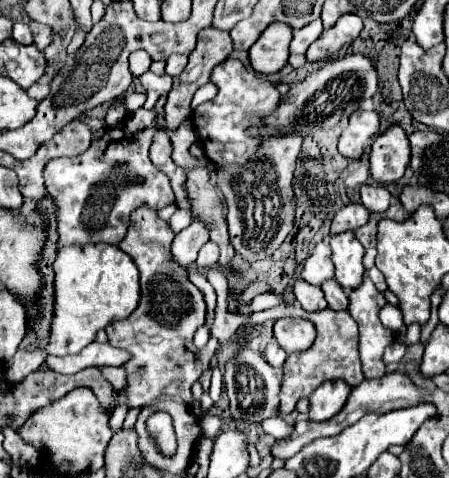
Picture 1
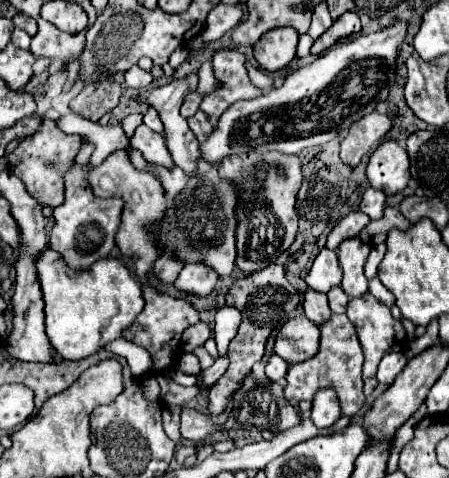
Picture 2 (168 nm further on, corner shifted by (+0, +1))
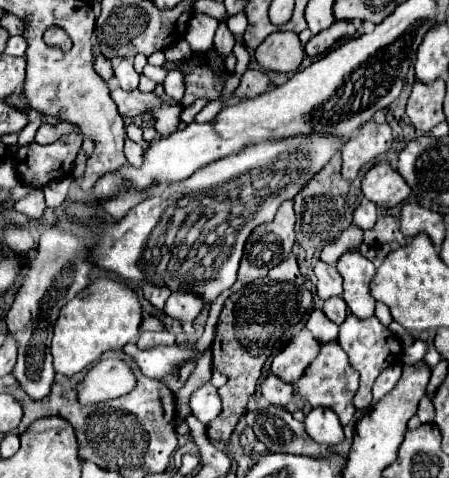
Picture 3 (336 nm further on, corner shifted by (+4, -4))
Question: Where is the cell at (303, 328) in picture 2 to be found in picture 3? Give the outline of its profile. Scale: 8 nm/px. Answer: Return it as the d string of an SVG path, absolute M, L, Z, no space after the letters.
M302 330L296 336L292 336L292 340L280 350L278 356L274 356L272 360L272 372L282 378L284 382L296 382L306 366L318 356L320 350L320 342L312 336L312 332Z

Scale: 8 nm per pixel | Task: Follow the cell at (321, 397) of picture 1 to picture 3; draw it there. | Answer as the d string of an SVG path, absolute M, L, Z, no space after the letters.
M324 406L312 408L304 418L304 426L308 436L312 436L318 444L324 444L324 446L336 446L344 438L342 424L336 412Z

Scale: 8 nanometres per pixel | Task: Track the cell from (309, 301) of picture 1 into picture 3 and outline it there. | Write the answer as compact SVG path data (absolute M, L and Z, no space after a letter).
M316 306L306 322L306 328L314 334L316 340L320 340L320 344L328 342L328 340L336 340L338 338L338 326L332 324L326 314L322 312L320 306Z

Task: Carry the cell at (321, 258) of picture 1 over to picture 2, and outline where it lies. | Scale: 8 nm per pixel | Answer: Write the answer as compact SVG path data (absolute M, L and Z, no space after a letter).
M322 249L312 263L310 273L306 275L306 283L320 293L328 293L332 287L340 285L342 269L338 265L338 255L330 249Z

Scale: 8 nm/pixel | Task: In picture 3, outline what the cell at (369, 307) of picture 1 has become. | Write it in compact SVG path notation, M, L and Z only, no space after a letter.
M348 312L344 324L340 324L340 334L338 334L338 344L342 346L342 350L348 354L350 364L360 372L360 388L354 396L354 406L364 410L372 404L372 384L378 378L378 374L388 366L400 360L400 352L402 346L400 342L392 336L392 332L380 324L380 320L376 316L368 318L368 320L360 320L356 318L352 312Z

